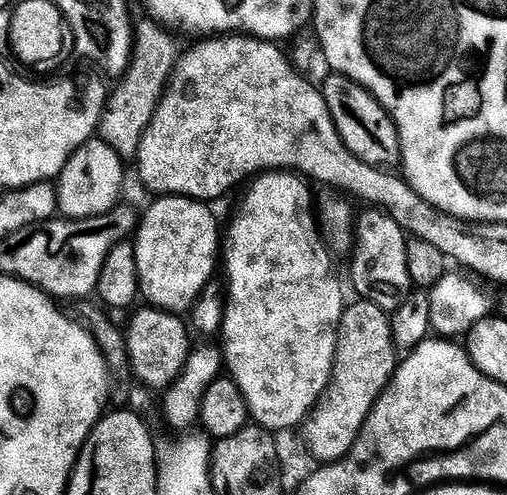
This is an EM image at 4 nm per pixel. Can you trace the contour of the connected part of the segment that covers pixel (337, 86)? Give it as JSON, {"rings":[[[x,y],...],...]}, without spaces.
{"rings":[[[337,73],[331,76],[326,84],[321,84],[320,90],[326,98],[344,145],[356,158],[363,159],[368,165],[383,169],[397,168],[402,161],[402,138],[398,136],[398,126],[385,107],[354,80]]]}

